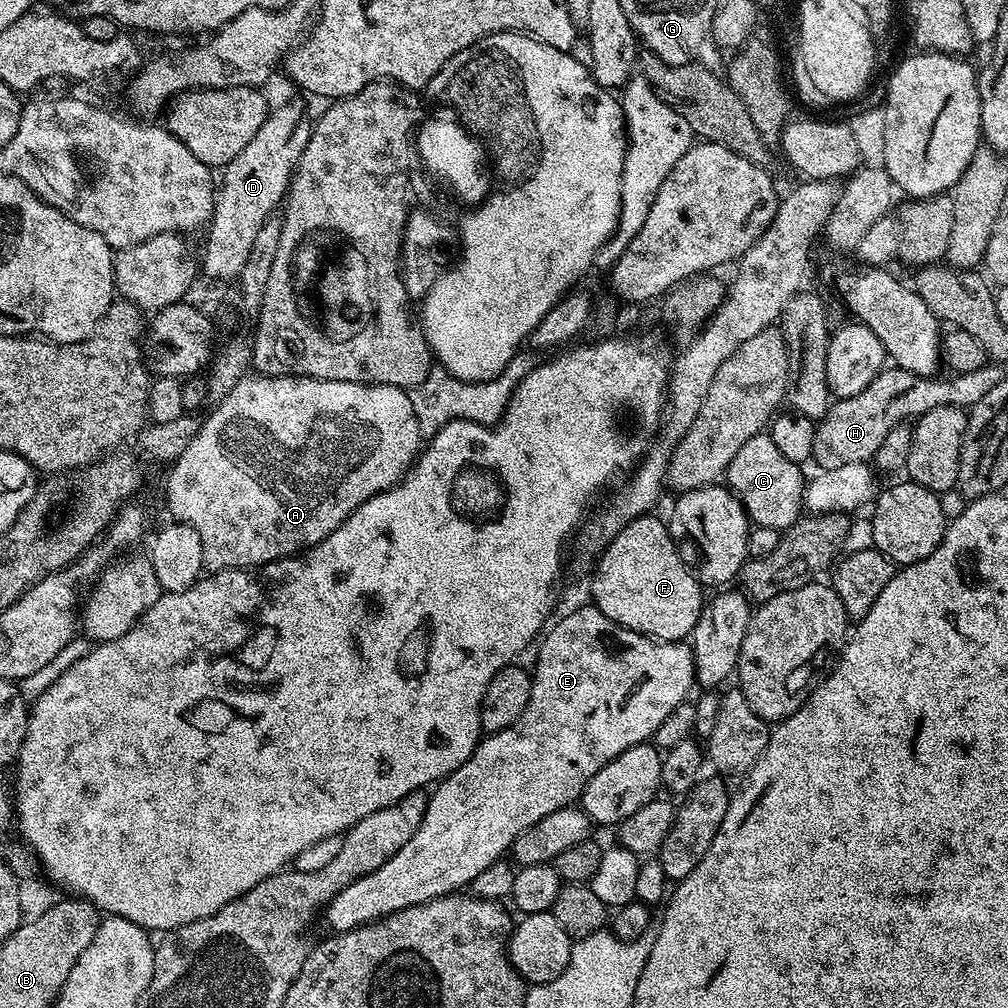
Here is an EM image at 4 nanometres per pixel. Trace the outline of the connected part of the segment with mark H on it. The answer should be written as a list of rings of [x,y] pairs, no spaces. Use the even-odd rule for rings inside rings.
[[[986,362],[973,372],[953,375],[953,380],[940,380],[939,375],[910,374],[910,370],[895,366],[885,367],[874,378],[874,382],[862,390],[862,394],[836,400],[827,414],[818,421],[812,443],[812,460],[817,464],[815,467],[823,470],[850,466],[850,462],[867,464],[875,457],[878,446],[882,446],[886,434],[890,434],[894,426],[918,418],[926,410],[934,410],[934,406],[971,409],[983,396],[990,394],[990,390],[994,390],[994,386],[998,386],[998,382],[1005,379],[1005,376],[1005,369],[993,362]]]

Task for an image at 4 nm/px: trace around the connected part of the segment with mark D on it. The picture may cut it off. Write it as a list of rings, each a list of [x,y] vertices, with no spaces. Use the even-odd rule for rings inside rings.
[[[288,100],[277,108],[275,105],[262,122],[262,130],[258,130],[246,145],[246,150],[224,165],[224,181],[219,181],[216,205],[206,228],[208,241],[204,244],[204,260],[202,256],[203,275],[205,272],[223,282],[231,282],[240,275],[246,258],[250,258],[254,237],[262,230],[262,222],[285,203],[302,150],[306,150],[306,142],[310,142],[312,126],[313,121],[304,113],[302,101]]]

